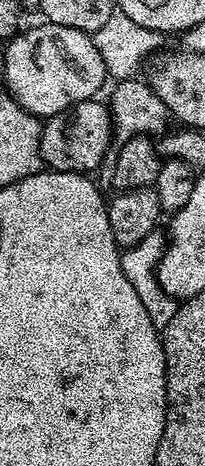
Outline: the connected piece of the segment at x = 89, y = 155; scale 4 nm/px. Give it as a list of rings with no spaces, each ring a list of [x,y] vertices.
[[[100,100],[79,102],[43,123],[40,131],[40,161],[49,170],[71,174],[92,172],[113,145],[112,118],[109,107]]]

